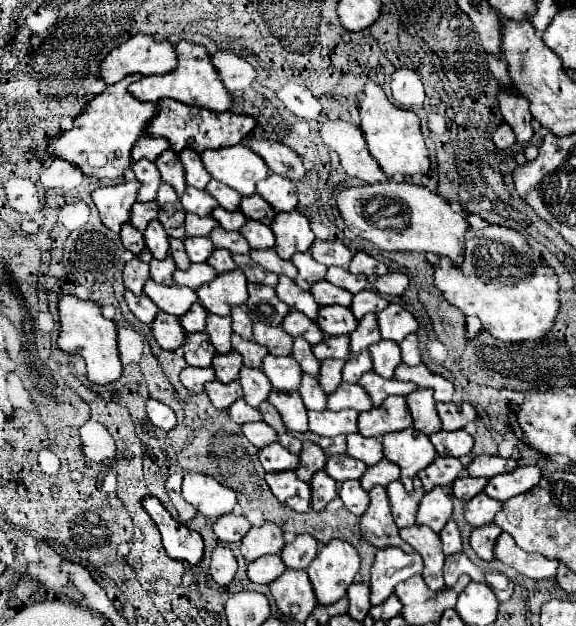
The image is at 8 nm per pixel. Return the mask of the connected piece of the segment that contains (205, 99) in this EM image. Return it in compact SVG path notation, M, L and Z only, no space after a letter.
M180 40L176 44L176 54L178 54L176 70L172 70L164 76L148 76L148 78L142 78L142 80L130 84L128 86L130 94L142 102L158 102L162 98L172 98L172 100L178 100L178 102L184 102L190 106L200 106L200 108L208 108L214 112L228 112L228 108L232 106L232 94L222 84L208 50L204 46Z

